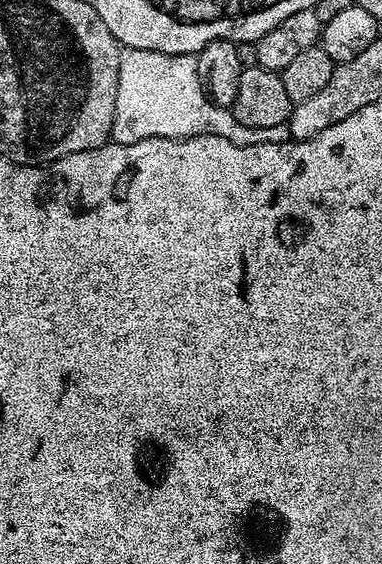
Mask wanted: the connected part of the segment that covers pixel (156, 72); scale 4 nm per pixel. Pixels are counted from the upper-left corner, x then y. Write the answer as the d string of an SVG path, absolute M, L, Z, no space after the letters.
M123 48L118 55L118 94L110 132L113 144L140 143L140 139L153 137L180 139L196 135L220 135L241 145L284 145L291 140L286 125L267 129L244 127L244 123L236 119L233 108L214 104L198 77L198 59L195 54L168 55L160 51Z

